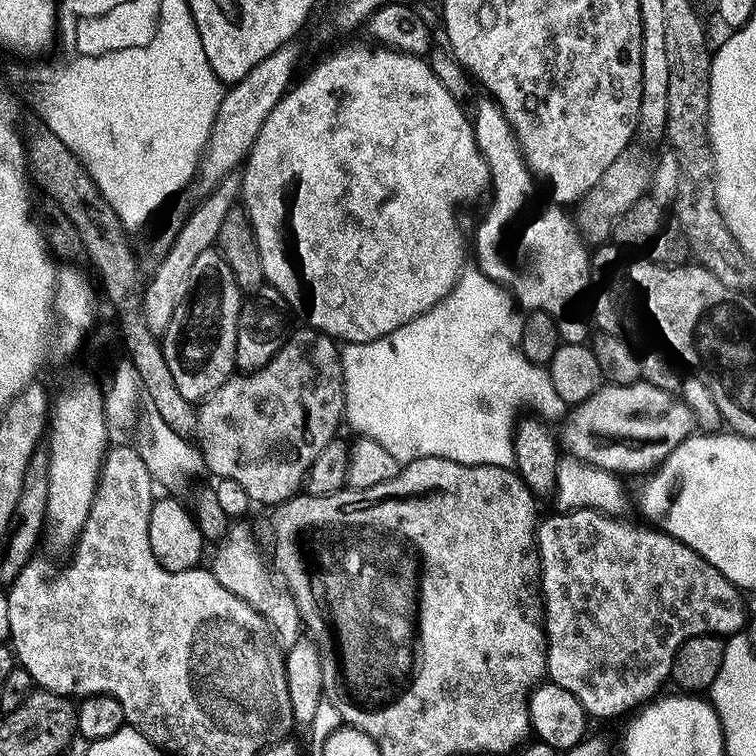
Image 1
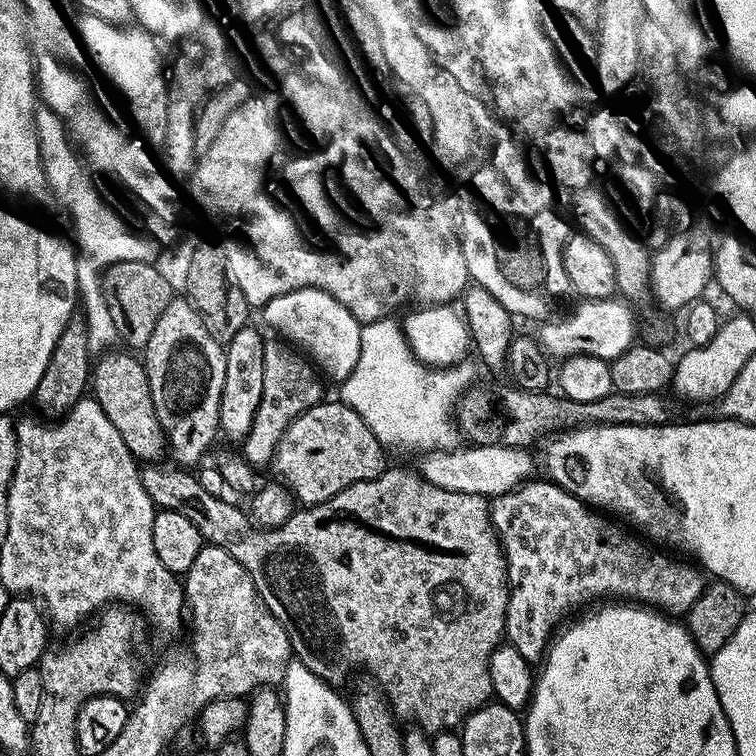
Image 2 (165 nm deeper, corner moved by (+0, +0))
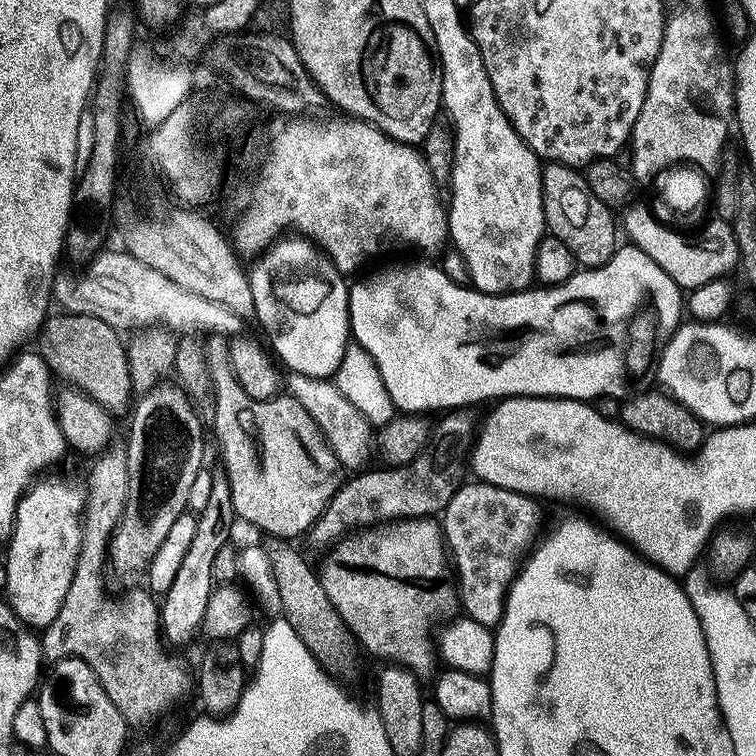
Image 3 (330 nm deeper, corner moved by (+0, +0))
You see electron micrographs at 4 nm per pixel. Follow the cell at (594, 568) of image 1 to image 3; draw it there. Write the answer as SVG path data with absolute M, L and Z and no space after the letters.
M472 480L456 489L441 515L461 609L487 628L499 627L508 588L516 579L521 560L541 535L542 512L537 504L522 492Z

